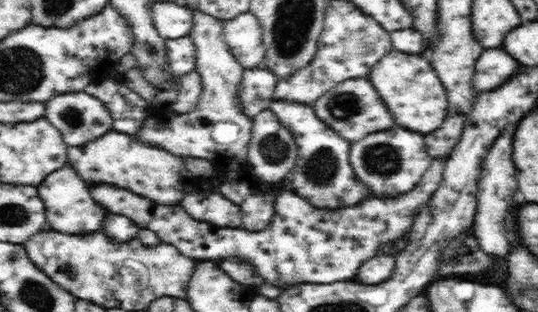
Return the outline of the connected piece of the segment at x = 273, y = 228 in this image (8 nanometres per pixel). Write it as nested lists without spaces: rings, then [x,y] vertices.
[[[444,156],[432,158],[431,166],[419,183],[410,192],[397,196],[396,200],[372,198],[333,211],[317,209],[293,190],[280,190],[275,195],[275,215],[271,223],[256,232],[198,222],[181,206],[156,205],[120,187],[94,185],[90,186],[90,191],[97,203],[109,212],[127,216],[138,228],[155,232],[162,243],[171,244],[184,256],[214,261],[216,258],[241,258],[252,262],[266,283],[283,290],[295,284],[332,284],[354,279],[363,263],[408,235],[419,209],[440,186],[445,166]]]

